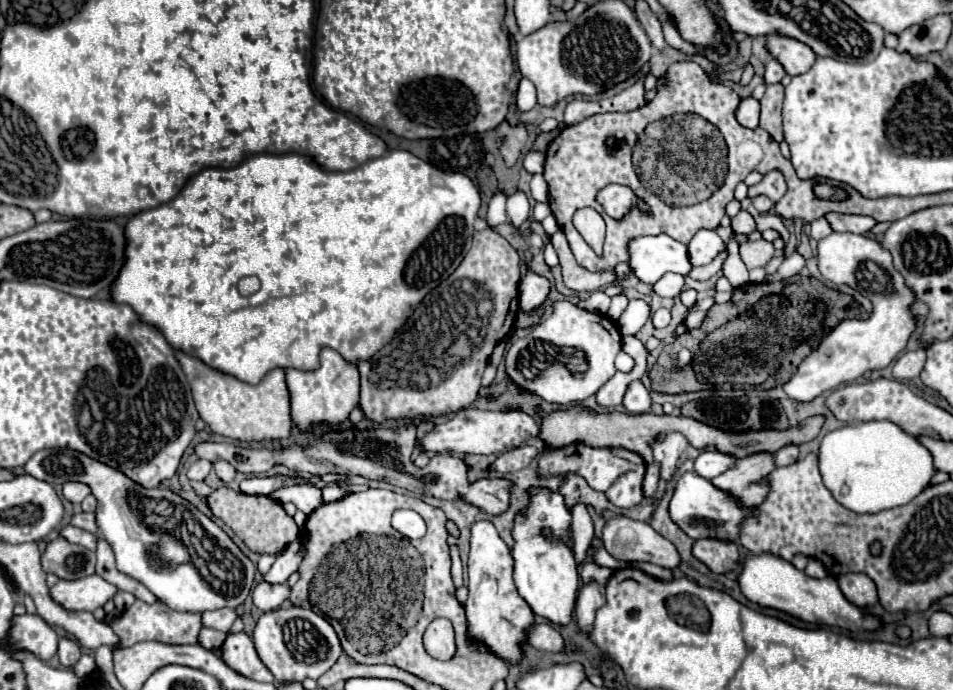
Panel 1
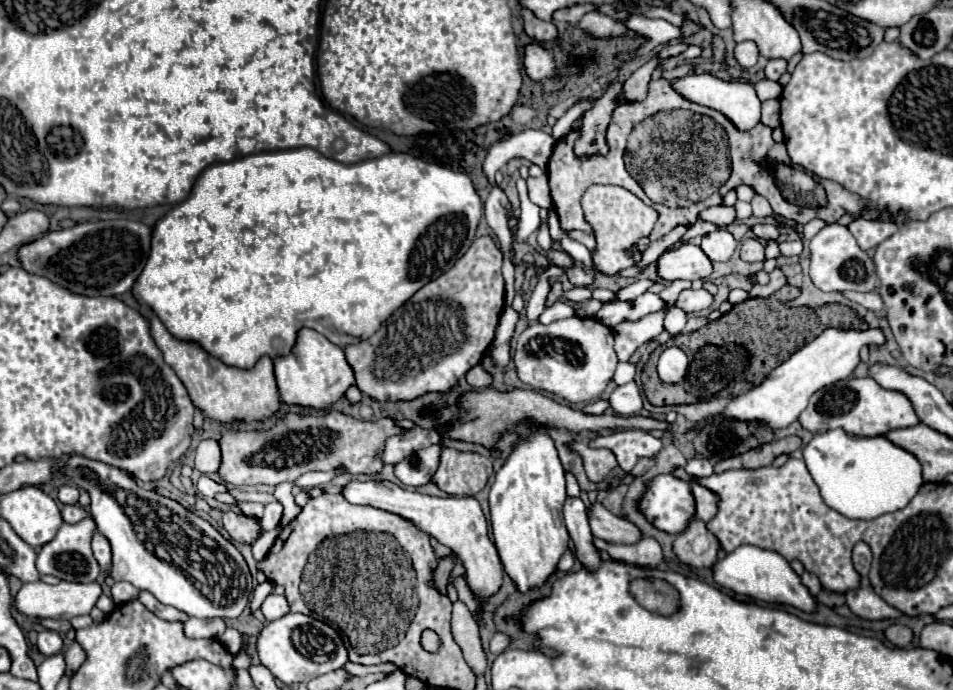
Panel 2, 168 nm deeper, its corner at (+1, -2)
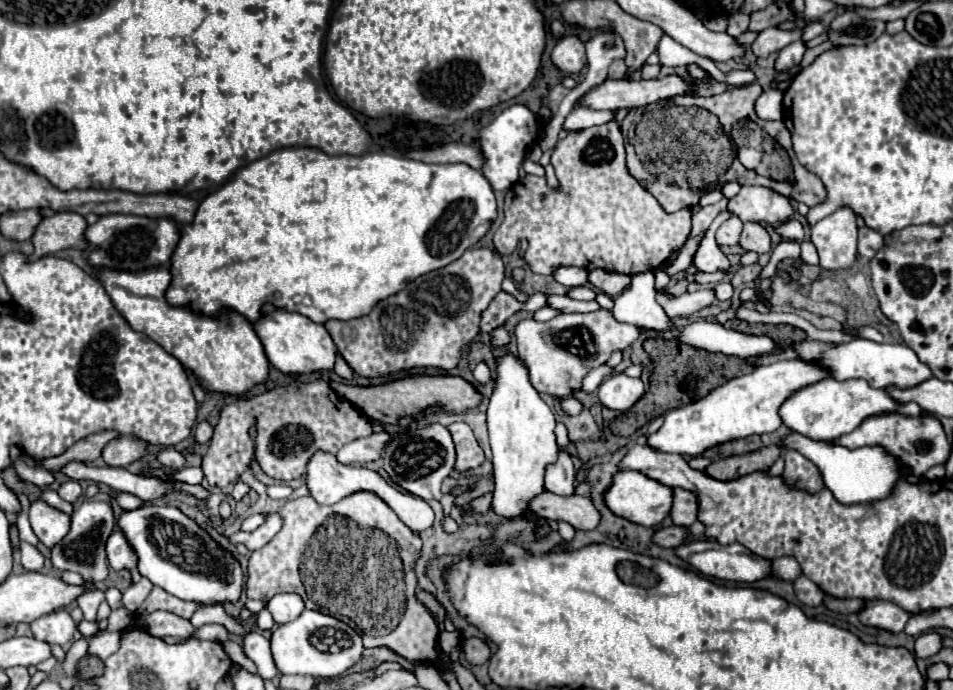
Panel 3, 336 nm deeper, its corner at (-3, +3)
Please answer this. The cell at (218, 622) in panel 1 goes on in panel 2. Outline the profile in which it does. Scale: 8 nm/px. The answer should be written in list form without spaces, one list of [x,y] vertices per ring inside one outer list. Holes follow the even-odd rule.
[[[190,617],[184,623],[184,633],[186,633],[186,637],[192,637],[192,639],[200,639],[200,637],[220,639],[224,631],[226,631],[226,623],[222,619],[196,619],[196,617]]]

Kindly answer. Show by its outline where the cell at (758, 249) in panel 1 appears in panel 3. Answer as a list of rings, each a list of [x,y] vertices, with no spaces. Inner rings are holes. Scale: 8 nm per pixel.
[[[746,222],[744,230],[742,230],[742,236],[740,236],[740,246],[744,250],[764,254],[764,252],[770,252],[770,236],[768,236],[768,232],[764,230],[762,224]]]

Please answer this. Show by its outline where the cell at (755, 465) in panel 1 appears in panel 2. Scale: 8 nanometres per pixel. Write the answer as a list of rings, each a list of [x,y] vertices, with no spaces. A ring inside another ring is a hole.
[[[696,481],[692,485],[692,493],[696,497],[696,519],[710,521],[710,517],[718,513],[718,497],[714,497],[710,489],[702,489],[702,485],[698,485]]]

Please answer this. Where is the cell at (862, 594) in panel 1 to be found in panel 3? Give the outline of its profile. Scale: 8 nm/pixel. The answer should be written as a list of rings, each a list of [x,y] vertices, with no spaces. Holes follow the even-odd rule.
[[[868,600],[864,610],[858,614],[858,618],[864,626],[880,628],[880,630],[886,630],[886,632],[892,632],[892,634],[902,632],[904,624],[908,622],[910,616],[912,614],[904,612],[896,604],[878,602],[878,600]]]

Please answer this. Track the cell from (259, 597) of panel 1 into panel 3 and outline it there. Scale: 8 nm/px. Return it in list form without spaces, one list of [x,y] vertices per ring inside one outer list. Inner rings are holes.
[[[278,594],[268,602],[268,610],[274,616],[276,624],[286,624],[296,620],[304,610],[304,600],[298,594]]]

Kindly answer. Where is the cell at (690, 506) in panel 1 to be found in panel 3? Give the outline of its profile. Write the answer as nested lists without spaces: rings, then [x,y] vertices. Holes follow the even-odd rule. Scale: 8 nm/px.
[[[620,470],[612,476],[610,488],[604,492],[604,504],[610,508],[610,512],[614,512],[620,518],[626,518],[634,524],[654,528],[670,514],[672,490],[664,484],[658,484],[656,480],[650,480],[648,476],[642,476],[640,472]]]

